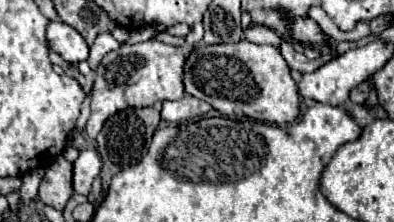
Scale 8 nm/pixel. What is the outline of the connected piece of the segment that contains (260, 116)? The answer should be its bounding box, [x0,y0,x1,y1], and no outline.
[186,40,300,124]

